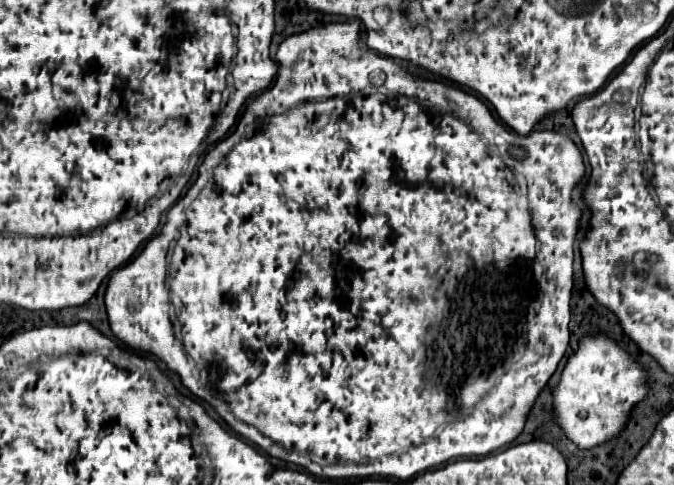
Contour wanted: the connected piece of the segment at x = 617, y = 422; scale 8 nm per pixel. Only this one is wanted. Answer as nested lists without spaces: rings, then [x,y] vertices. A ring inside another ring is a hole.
[[[605,335],[585,337],[577,353],[571,355],[565,365],[561,383],[553,393],[553,409],[565,435],[577,447],[591,449],[607,439],[613,439],[619,429],[625,427],[629,409],[633,409],[637,401],[645,399],[645,393],[645,373],[629,353],[625,353],[613,339]]]

